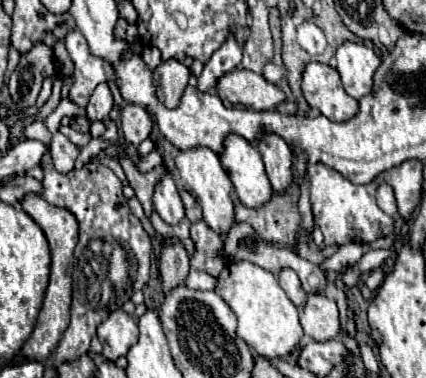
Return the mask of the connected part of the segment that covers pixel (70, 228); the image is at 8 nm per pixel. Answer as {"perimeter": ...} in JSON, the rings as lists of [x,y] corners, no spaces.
{"perimeter":[[[26,194],[20,204],[22,204],[24,212],[28,216],[32,216],[34,222],[46,234],[46,240],[48,240],[50,252],[52,252],[52,266],[50,266],[50,284],[46,288],[44,304],[40,308],[36,326],[34,326],[30,338],[26,340],[26,344],[22,346],[22,350],[18,352],[18,356],[34,356],[34,360],[44,362],[56,350],[58,340],[70,320],[68,310],[70,310],[70,292],[72,292],[72,258],[74,258],[74,246],[78,242],[78,220],[70,210],[48,204],[42,194]]]}

